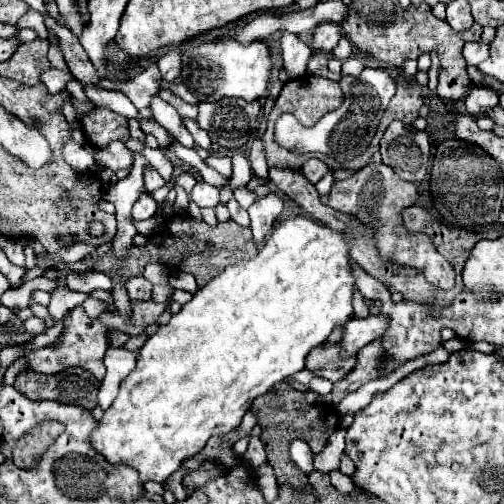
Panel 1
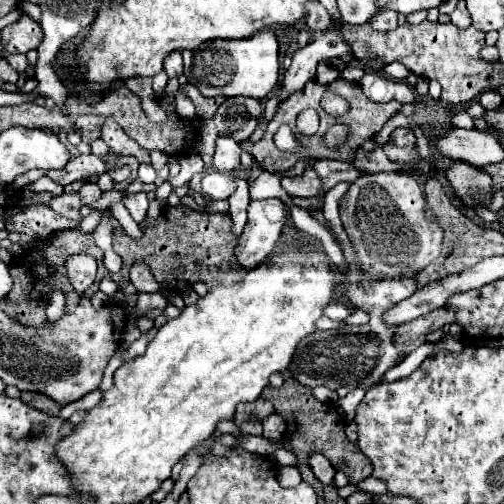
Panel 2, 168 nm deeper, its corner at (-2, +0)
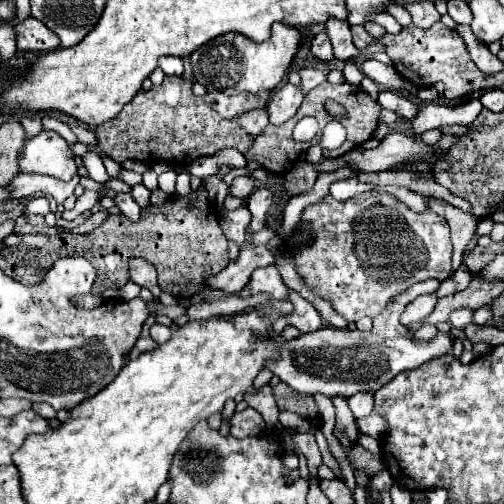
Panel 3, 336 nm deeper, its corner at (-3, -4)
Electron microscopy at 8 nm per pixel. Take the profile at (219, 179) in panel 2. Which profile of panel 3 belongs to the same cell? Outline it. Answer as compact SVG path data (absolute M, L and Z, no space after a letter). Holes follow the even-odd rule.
M240 176L240 178L236 178L236 180L232 182L230 192L232 192L234 196L246 200L246 198L256 190L256 186L258 186L258 184L256 184L256 180L254 180L252 176Z

